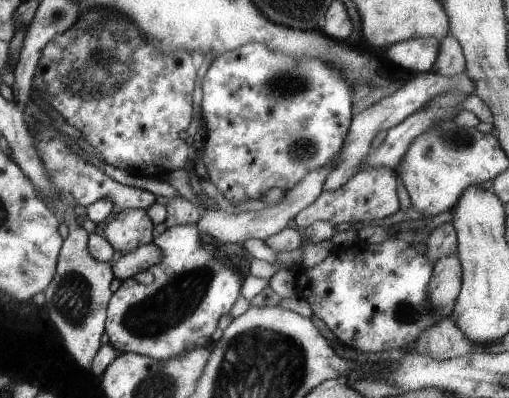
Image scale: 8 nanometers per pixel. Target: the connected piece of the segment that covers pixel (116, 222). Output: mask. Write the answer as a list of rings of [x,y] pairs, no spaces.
[[[126,208],[104,223],[101,230],[116,251],[126,255],[152,242],[154,222],[144,208]]]

